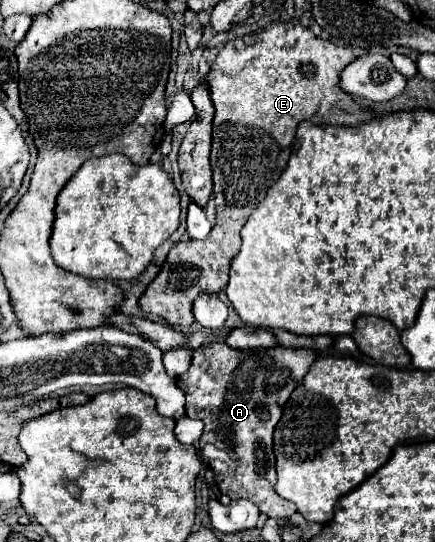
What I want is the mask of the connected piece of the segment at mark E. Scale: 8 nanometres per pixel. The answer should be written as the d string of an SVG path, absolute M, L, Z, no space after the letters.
M276 23L262 33L244 35L240 39L228 41L218 53L212 71L206 81L212 91L214 101L214 131L212 131L212 173L214 173L214 203L216 203L216 225L206 239L190 239L176 243L158 273L158 277L148 285L144 297L140 299L140 309L150 315L164 317L170 325L190 327L196 319L192 313L192 303L202 293L218 293L228 283L228 269L234 253L240 251L240 229L264 199L266 191L276 183L276 179L286 169L288 157L292 153L292 143L296 127L300 121L326 123L326 125L358 125L372 121L380 115L368 107L360 107L346 91L340 87L340 73L346 65L354 61L354 55L346 47L336 47L330 41L318 39L310 29L302 25Z

